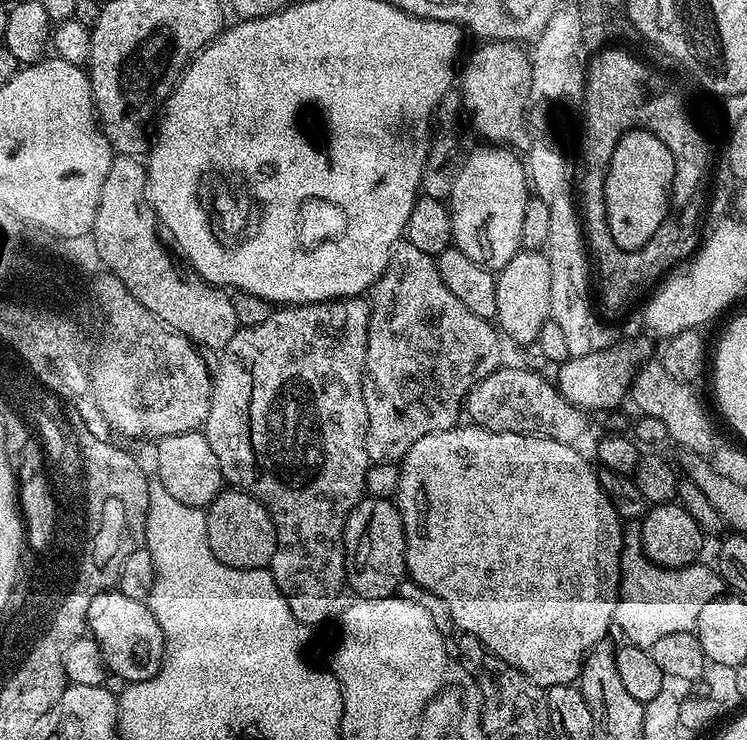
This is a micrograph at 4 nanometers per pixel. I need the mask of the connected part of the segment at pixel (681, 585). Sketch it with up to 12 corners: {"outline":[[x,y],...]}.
{"outline":[[639,523],[624,529],[615,627],[651,649],[695,629],[725,591],[704,562],[649,560]]}

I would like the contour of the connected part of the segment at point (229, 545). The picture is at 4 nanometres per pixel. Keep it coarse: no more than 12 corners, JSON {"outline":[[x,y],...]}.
{"outline":[[249,492],[206,509],[210,550],[231,568],[268,568],[276,527]]}

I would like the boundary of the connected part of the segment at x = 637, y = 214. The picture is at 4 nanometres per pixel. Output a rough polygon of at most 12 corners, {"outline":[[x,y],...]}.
{"outline":[[645,128],[608,157],[604,213],[628,252],[670,215],[672,149]]}

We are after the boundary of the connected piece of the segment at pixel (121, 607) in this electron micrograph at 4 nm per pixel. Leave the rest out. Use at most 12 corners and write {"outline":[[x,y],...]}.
{"outline":[[96,601],[106,668],[137,684],[164,661],[147,603]]}

